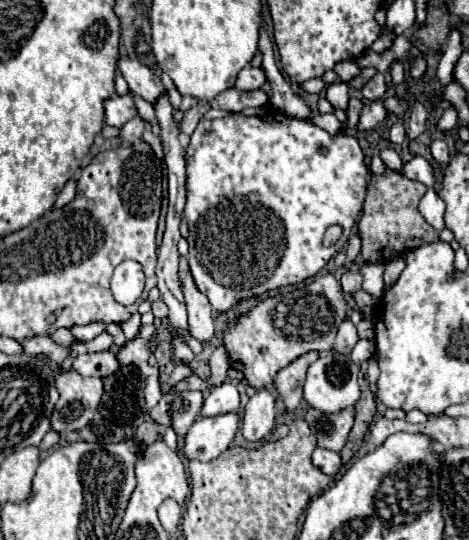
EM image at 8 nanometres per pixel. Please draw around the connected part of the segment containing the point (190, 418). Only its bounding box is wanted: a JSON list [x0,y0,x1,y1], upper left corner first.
[172,397,202,437]

